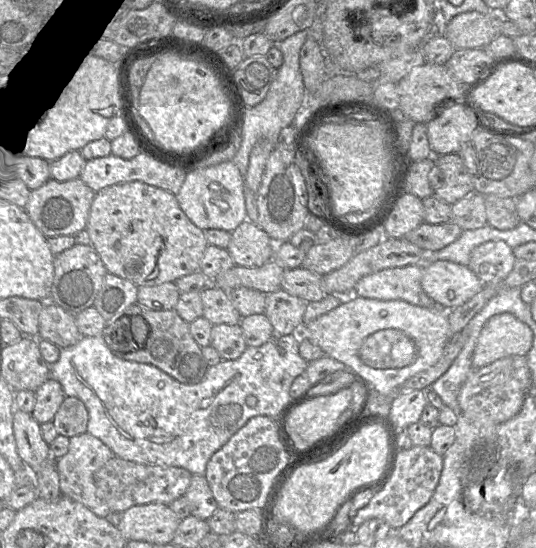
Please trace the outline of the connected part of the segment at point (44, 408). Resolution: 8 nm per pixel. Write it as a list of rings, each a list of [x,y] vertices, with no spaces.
[[[48,378],[35,391],[35,405],[31,415],[39,423],[51,422],[65,398],[61,384]]]

